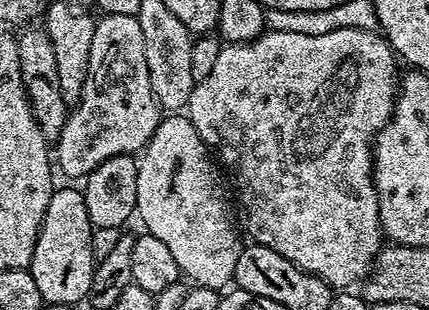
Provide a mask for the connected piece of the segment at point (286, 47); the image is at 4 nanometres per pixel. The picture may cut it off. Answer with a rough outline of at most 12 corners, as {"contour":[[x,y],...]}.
{"contour":[[378,32],[224,44],[185,116],[250,240],[339,291],[385,244]]}

